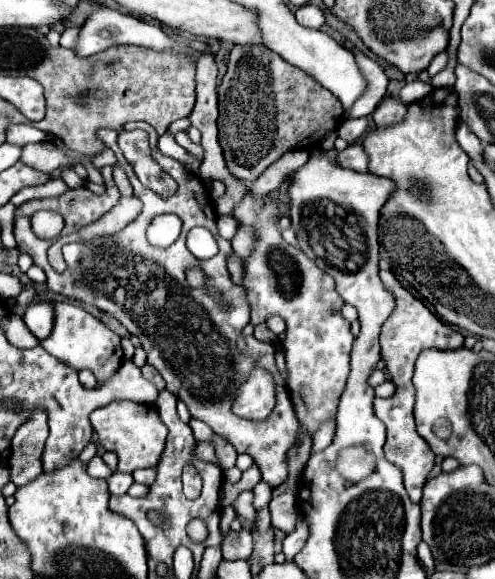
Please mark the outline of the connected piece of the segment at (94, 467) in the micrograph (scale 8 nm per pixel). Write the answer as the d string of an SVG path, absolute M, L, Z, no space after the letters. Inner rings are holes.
M98 455L88 463L88 467L86 467L86 469L88 469L88 475L92 475L92 477L102 477L102 479L104 479L104 477L108 477L108 475L112 473L112 471L104 465L104 461L102 461Z

